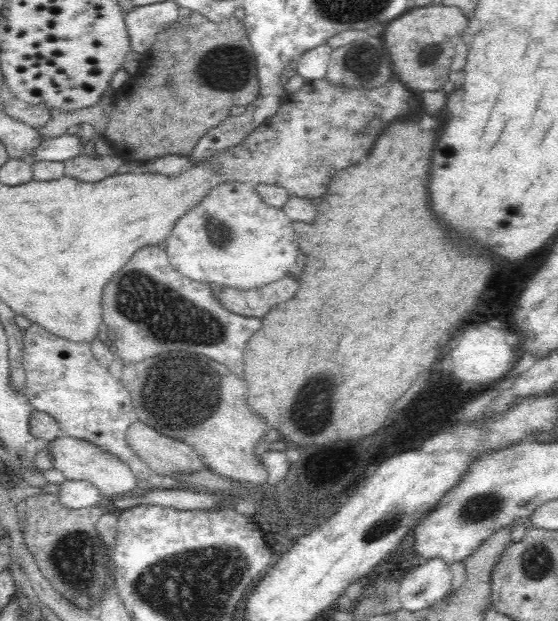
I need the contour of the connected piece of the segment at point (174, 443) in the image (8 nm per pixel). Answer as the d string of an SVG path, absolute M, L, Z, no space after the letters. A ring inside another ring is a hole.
M134 421L126 431L126 441L132 451L156 473L164 477L194 475L208 469L206 463L196 455L194 447L184 441L160 435L156 429L142 421Z

